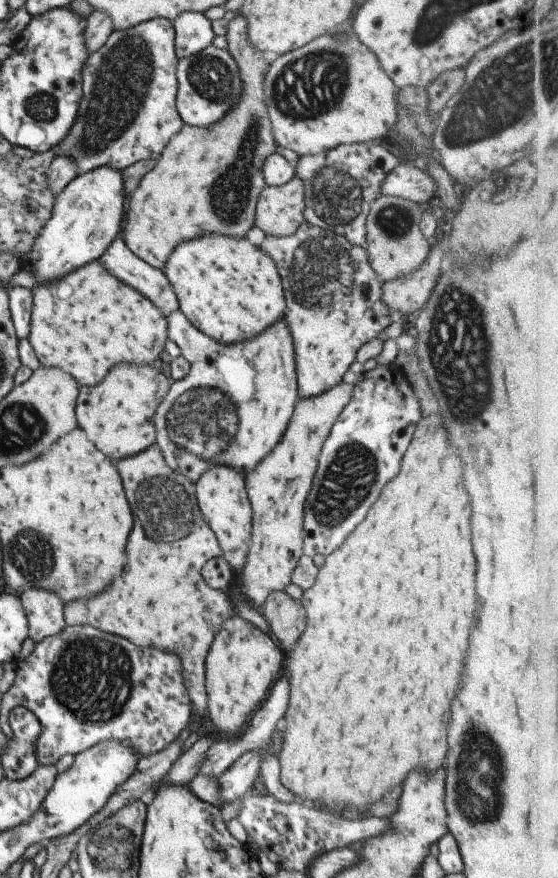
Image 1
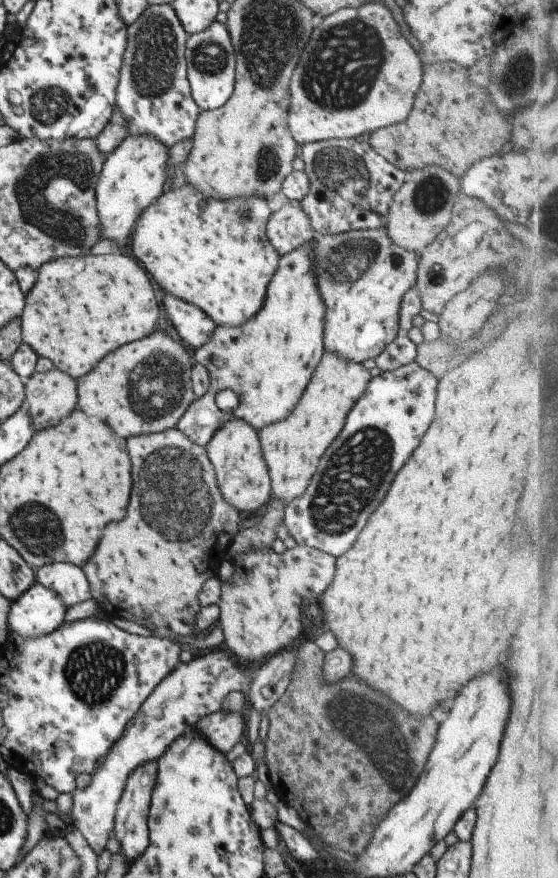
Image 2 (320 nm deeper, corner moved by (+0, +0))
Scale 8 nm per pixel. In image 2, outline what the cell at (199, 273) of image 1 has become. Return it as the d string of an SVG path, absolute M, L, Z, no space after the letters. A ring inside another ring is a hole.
M189 183L161 193L136 218L131 234L131 254L149 272L163 292L201 309L217 326L239 326L261 308L269 279L279 256L266 237L266 224L272 214L259 195L230 199L206 197Z

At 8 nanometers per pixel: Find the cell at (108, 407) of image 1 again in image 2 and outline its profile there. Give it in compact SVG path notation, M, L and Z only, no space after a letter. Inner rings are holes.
M157 327L141 340L109 352L87 374L75 377L77 406L91 416L99 416L121 438L175 427L195 398L190 379L194 360L195 354L187 346Z

